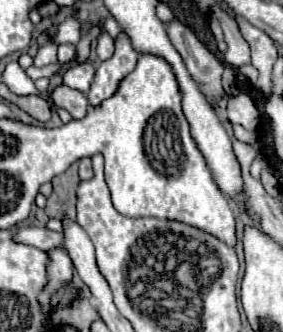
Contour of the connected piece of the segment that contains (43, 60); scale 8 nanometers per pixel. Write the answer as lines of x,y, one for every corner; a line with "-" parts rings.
48,43
44,47
38,47
38,55
34,57
34,65
36,67
44,67
44,65
52,65
56,63
56,45
54,43

